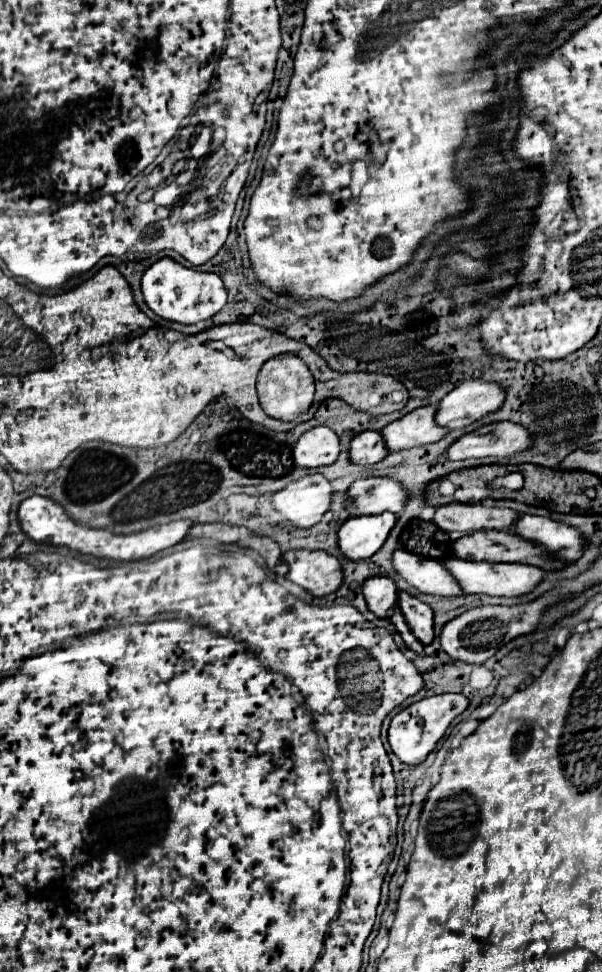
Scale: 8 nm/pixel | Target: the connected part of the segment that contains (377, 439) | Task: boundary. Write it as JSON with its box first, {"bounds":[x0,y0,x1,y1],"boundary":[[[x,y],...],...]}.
{"bounds":[349,432,387,466],"boundary":[[[359,432],[357,436],[351,438],[349,448],[351,464],[371,466],[383,460],[383,456],[387,456],[387,448],[383,448],[383,438],[379,436],[379,432]]]}

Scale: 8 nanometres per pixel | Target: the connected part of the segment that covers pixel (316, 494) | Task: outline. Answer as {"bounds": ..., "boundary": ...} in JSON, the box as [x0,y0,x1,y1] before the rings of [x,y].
{"bounds":[271,474,333,528],"boundary":[[[307,474],[271,494],[271,504],[289,524],[311,528],[327,512],[331,498],[333,490],[329,482],[321,474]]]}

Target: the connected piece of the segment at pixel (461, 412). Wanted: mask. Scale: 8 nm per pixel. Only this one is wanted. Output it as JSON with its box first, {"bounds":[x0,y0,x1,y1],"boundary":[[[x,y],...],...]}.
{"bounds":[435,380,503,430],"boundary":[[[471,380],[453,388],[437,404],[435,424],[453,430],[463,428],[489,412],[495,412],[503,404],[503,388],[495,382]]]}

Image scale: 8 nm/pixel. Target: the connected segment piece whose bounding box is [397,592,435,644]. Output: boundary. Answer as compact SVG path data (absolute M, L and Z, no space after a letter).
M399 592L397 604L411 628L411 632L415 634L415 638L421 644L431 644L433 640L433 612L427 604L419 602L417 598L409 596L407 592Z

